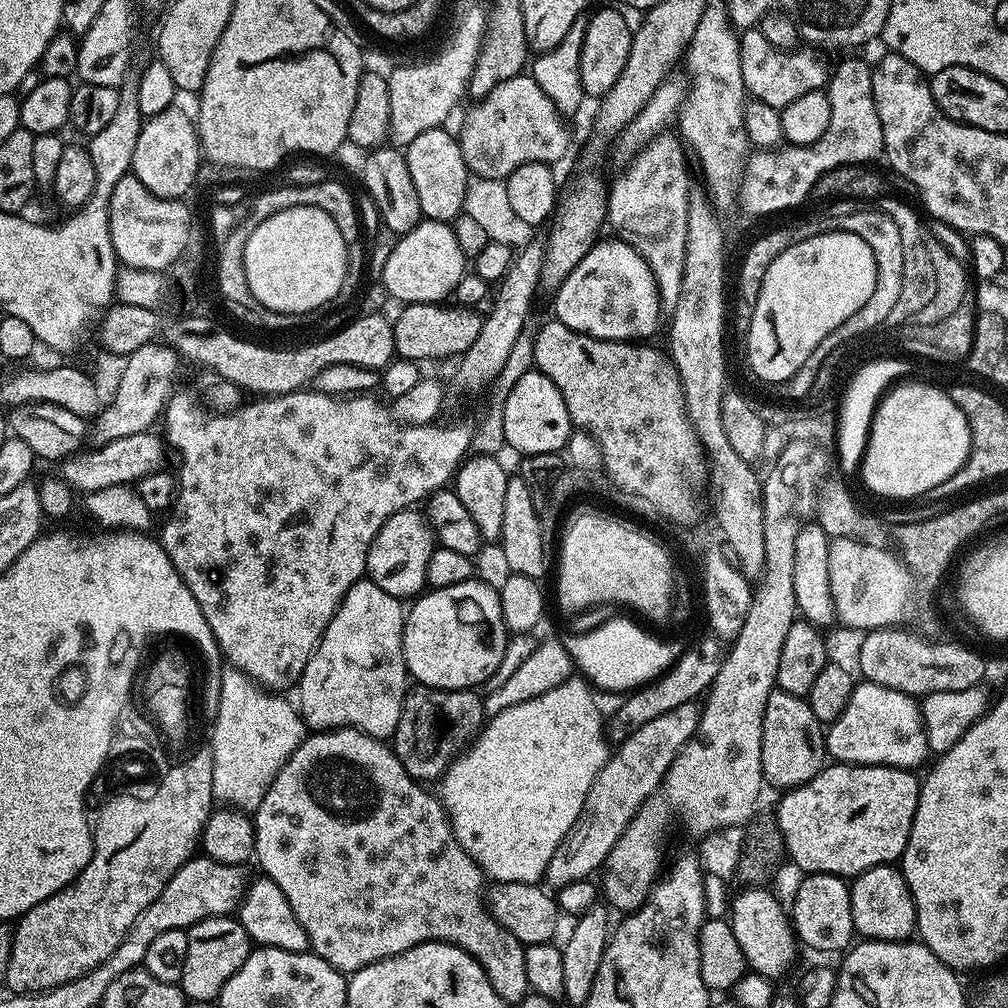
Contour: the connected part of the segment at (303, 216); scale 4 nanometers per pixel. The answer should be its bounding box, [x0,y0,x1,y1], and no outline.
[244,206,348,314]

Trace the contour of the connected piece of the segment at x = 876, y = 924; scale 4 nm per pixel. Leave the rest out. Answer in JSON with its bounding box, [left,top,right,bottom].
[850,864,916,942]

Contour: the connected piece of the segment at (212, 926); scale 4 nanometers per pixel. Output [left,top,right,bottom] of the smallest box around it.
[178,916,254,1001]

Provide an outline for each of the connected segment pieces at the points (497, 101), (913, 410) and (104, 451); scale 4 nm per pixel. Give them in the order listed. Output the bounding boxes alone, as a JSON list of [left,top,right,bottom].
[[458,74,568,181],[862,384,972,502],[62,430,165,494]]

